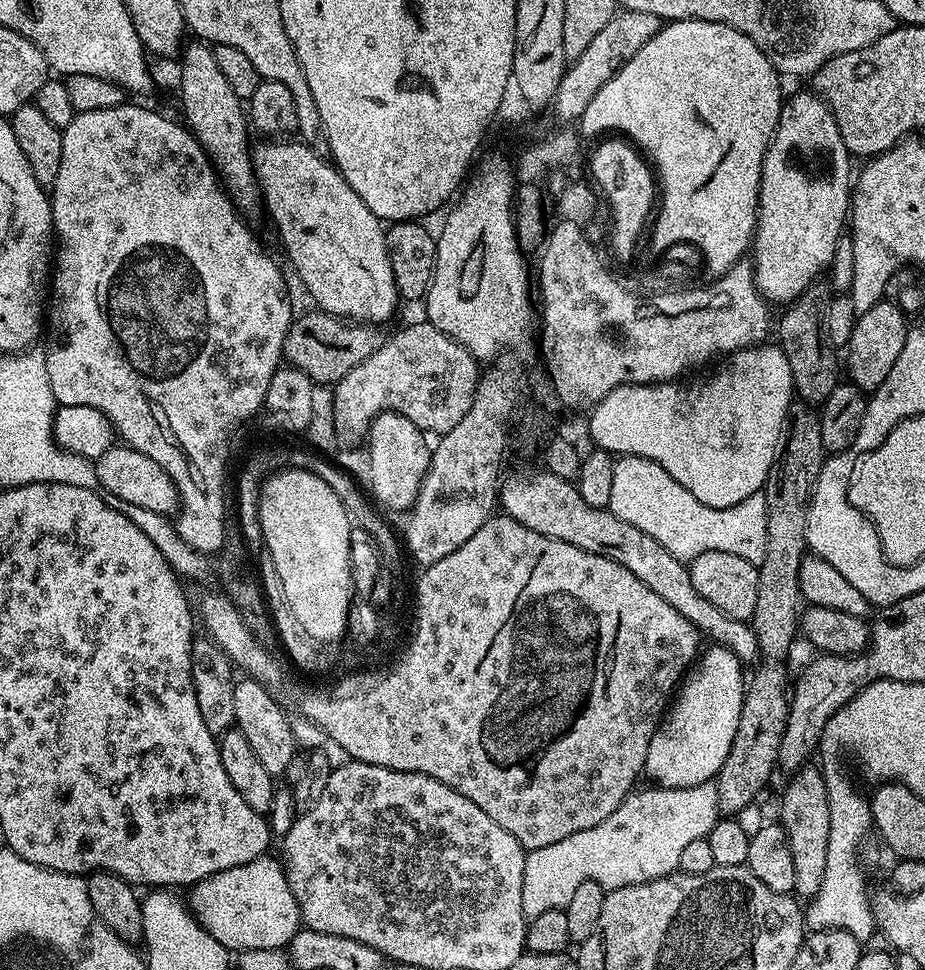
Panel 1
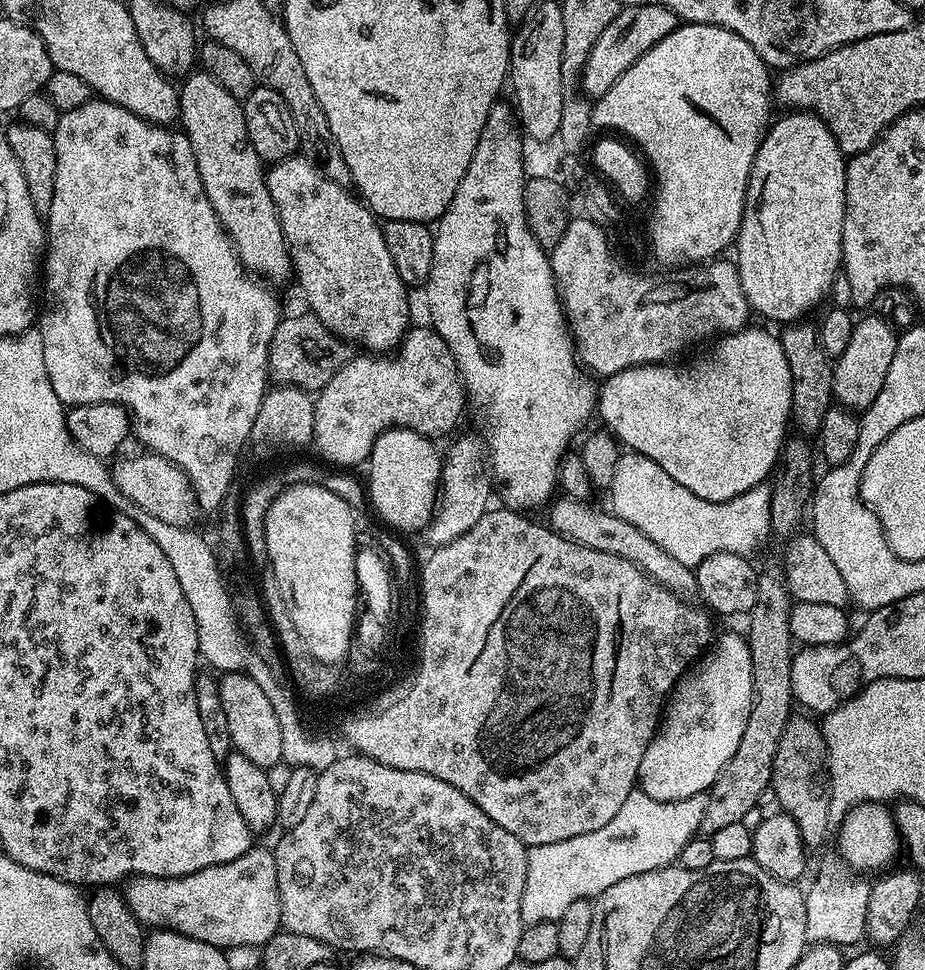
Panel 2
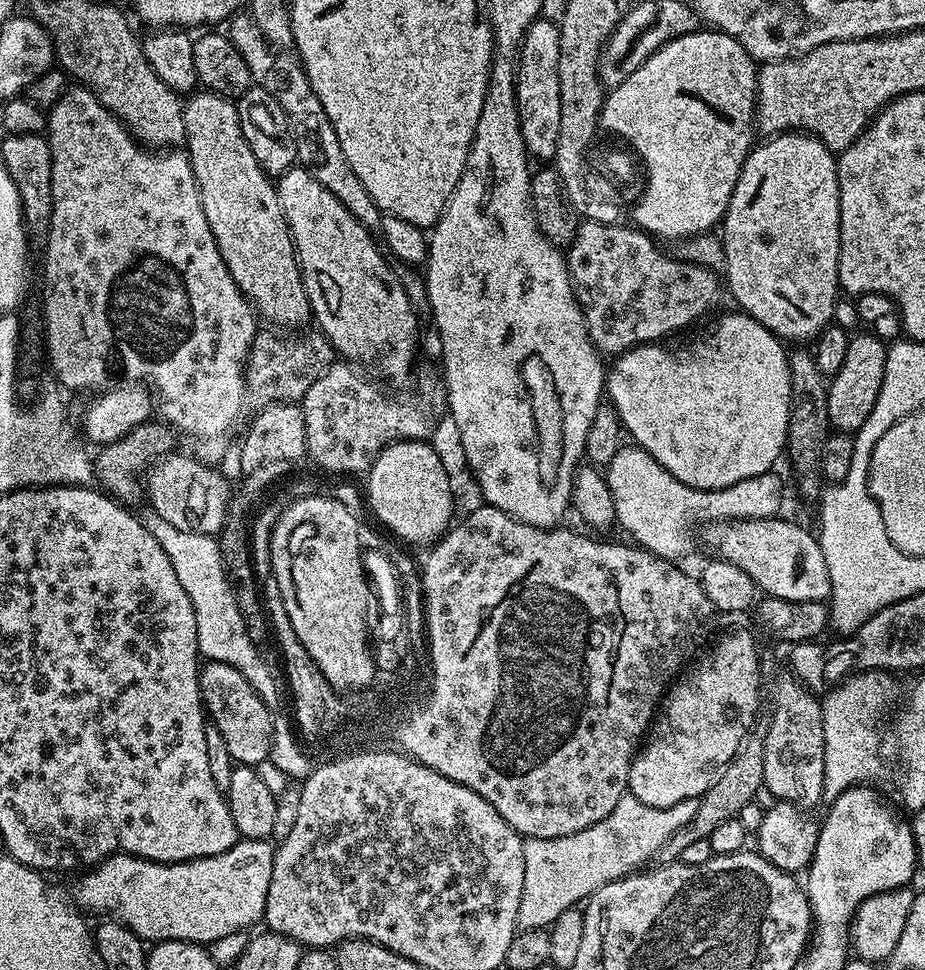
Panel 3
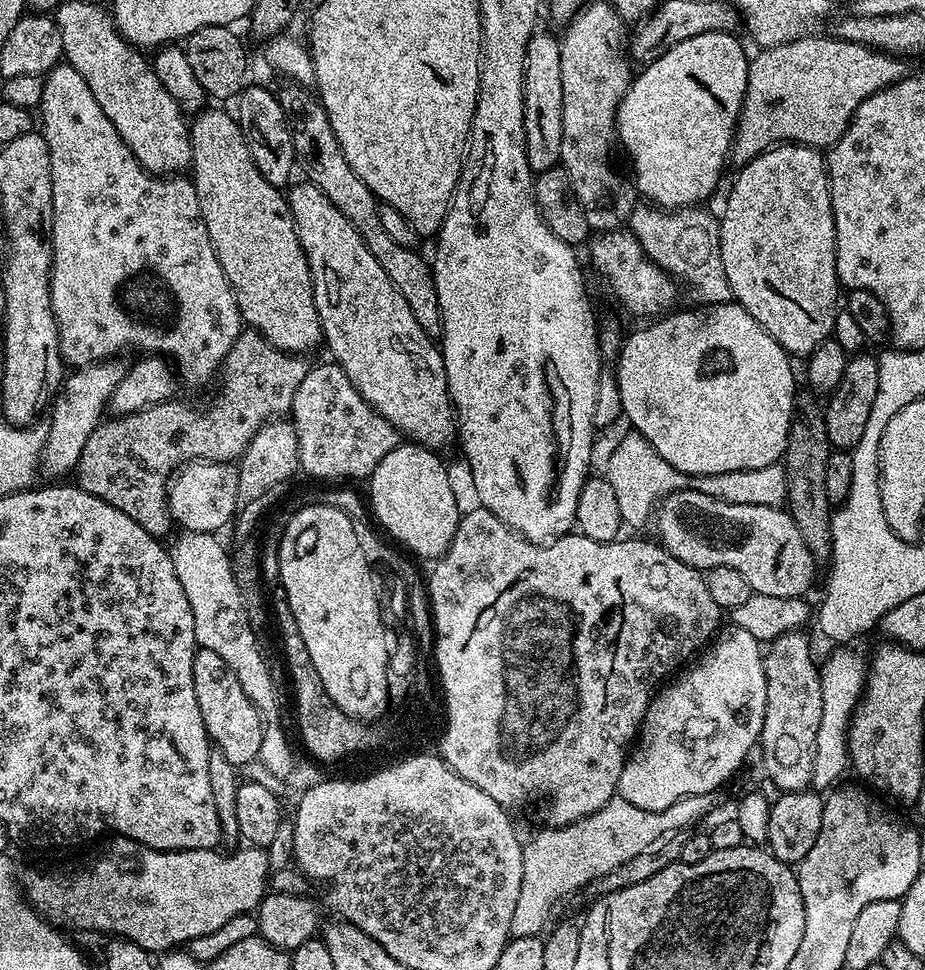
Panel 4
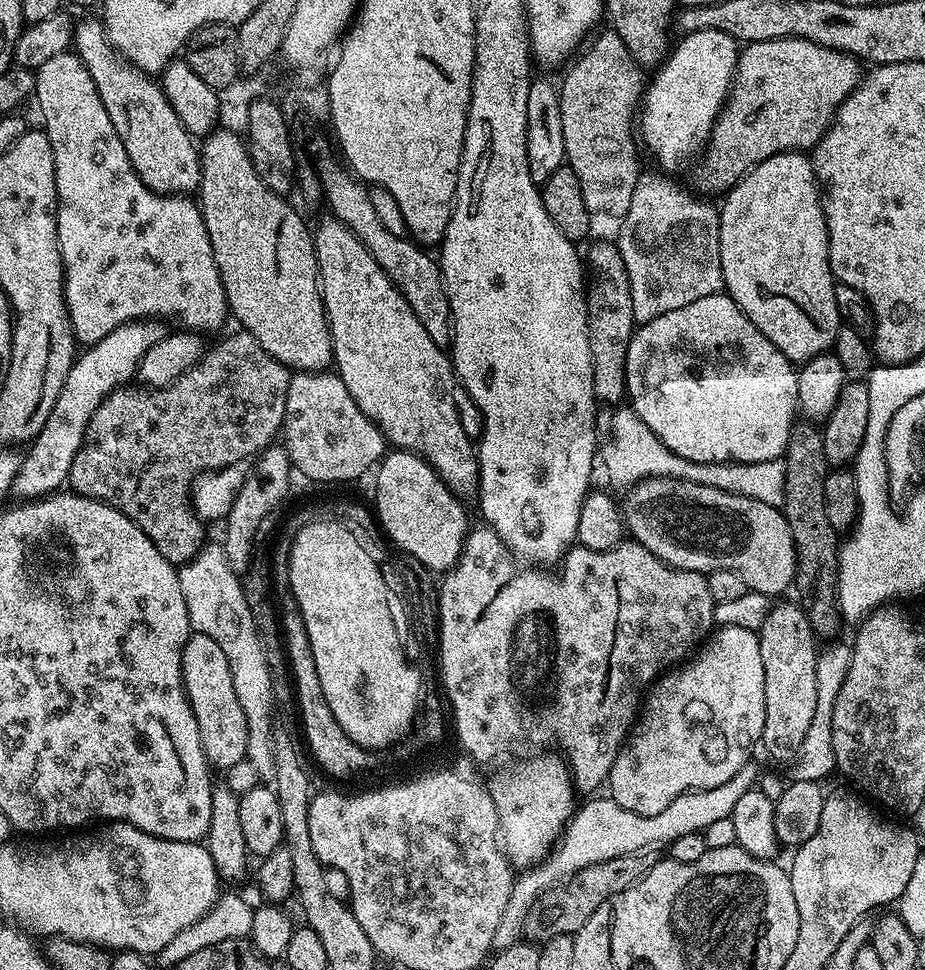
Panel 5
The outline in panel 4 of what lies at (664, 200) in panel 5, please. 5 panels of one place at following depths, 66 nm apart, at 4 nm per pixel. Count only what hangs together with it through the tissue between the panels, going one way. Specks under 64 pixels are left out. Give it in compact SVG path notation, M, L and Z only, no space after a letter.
M645 205L633 207L628 228L647 256L668 275L688 285L697 305L729 303L732 291L722 263L719 221L700 206L665 210Z

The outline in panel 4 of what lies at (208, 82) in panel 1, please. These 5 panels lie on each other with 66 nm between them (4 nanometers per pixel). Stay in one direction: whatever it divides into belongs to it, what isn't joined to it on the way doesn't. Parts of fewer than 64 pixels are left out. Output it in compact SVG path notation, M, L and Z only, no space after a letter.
M205 107L204 111L191 121L190 131L190 179L196 187L206 234L210 234L210 242L214 246L224 276L232 284L232 293L240 311L241 321L284 352L308 354L311 348L321 347L324 331L314 302L310 266L296 233L296 223L285 193L270 186L270 182L266 182L266 178L258 174L258 166L254 166L254 158L250 158L250 146L246 146L240 121L233 113L231 116L220 108Z

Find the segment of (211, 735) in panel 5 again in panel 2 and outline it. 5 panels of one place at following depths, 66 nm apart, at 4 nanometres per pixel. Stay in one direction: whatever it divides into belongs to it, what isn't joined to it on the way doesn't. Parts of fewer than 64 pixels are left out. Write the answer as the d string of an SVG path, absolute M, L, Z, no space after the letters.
M225 672L219 677L222 694L222 710L226 714L226 722L230 725L232 747L237 752L246 754L254 766L267 769L281 763L282 729L278 724L278 714L274 714L274 706L270 706L270 698L266 698L262 686L254 682L245 672Z

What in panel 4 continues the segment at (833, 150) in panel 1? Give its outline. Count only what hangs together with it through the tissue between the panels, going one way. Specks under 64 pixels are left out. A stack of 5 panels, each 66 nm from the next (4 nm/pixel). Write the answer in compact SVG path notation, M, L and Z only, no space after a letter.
M778 144L774 148L756 156L749 164L743 165L739 169L736 181L732 184L732 189L728 192L728 201L724 204L724 217L719 217L720 246L722 263L726 270L726 279L732 291L731 299L740 304L782 346L785 352L793 357L800 356L806 358L822 341L832 336L832 327L836 321L838 305L842 300L842 285L840 279L836 277L836 227L834 226L834 210L832 209L832 199L830 198L830 186L828 185L828 169L826 160L817 149L807 148L805 144Z

